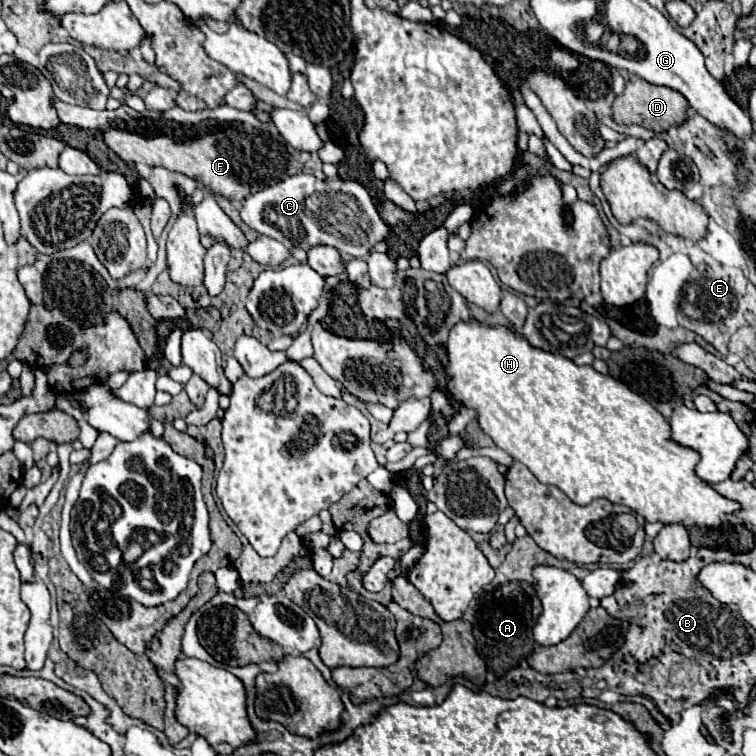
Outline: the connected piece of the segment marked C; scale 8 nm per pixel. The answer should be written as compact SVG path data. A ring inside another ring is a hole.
M308 173L292 175L274 187L262 189L262 191L246 197L238 211L240 211L242 221L248 227L252 227L254 231L268 235L268 237L284 243L286 247L300 247L304 251L314 245L330 245L352 257L366 257L368 251L372 249L372 245L380 239L386 239L386 235L388 235L388 225L380 219L380 215L372 203L372 197L360 183L342 181L342 179L328 183L328 181L316 179L314 175L308 175Z

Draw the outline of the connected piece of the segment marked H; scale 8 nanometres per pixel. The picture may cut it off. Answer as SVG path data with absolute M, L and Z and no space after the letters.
M470 319L470 321L458 321L448 335L446 341L446 351L448 351L448 363L446 363L446 377L448 377L448 393L454 397L456 403L474 409L478 415L478 425L480 429L492 437L492 441L504 449L512 459L522 461L536 477L540 483L548 483L548 485L556 485L558 489L562 489L574 503L578 505L588 505L592 499L600 499L606 497L612 503L620 503L626 505L630 509L634 509L638 515L642 515L646 521L660 521L660 523L684 523L686 527L692 525L700 525L700 527L714 527L720 529L722 527L722 515L724 513L732 513L738 509L738 503L718 495L708 483L704 483L702 479L698 479L694 475L694 465L698 463L698 453L694 453L692 449L682 449L680 445L674 445L674 441L670 441L670 425L668 421L638 393L630 391L626 385L622 385L622 381L610 377L610 375L602 375L598 373L594 367L584 365L578 367L572 359L558 355L558 353L548 353L544 349L532 347L528 343L528 339L524 335L516 335L514 331L510 331L508 327L502 325L494 325L490 327L484 321L478 319Z

